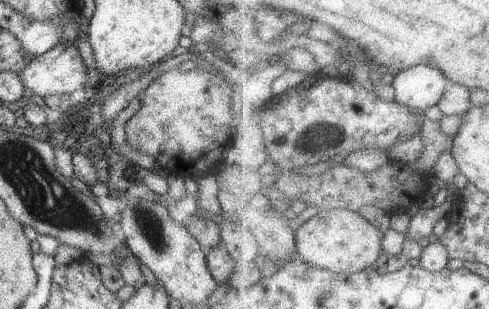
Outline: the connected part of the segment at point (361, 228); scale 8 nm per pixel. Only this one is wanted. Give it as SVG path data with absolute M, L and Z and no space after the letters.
M337 208L319 211L296 230L299 257L309 264L337 273L355 273L379 265L386 234L367 221L363 213Z

